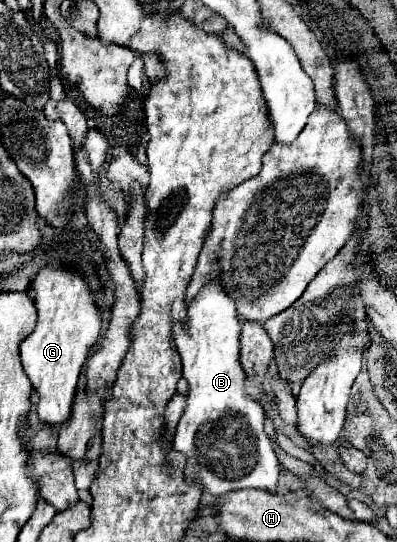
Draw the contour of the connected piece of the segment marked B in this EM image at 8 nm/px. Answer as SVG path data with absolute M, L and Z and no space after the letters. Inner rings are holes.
M211 274L207 284L201 288L197 298L187 308L187 328L183 322L173 324L173 336L177 350L183 360L183 378L187 380L187 404L175 430L173 448L187 454L187 482L203 484L203 492L223 496L231 492L231 486L253 486L269 492L277 490L279 460L273 452L271 440L263 432L265 410L263 406L245 392L245 372L239 362L239 334L241 322L237 320L235 302L227 296L219 282L219 274Z

